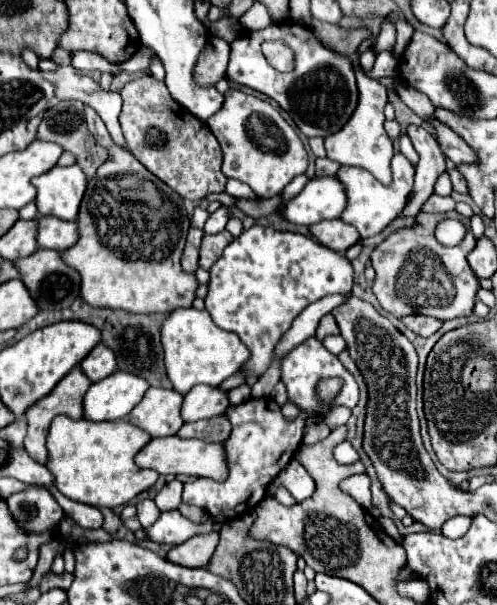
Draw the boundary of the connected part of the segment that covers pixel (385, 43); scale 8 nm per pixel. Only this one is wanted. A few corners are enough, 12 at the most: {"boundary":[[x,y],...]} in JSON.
{"boundary":[[385,18],[377,38],[377,52],[395,50],[395,28]]}

